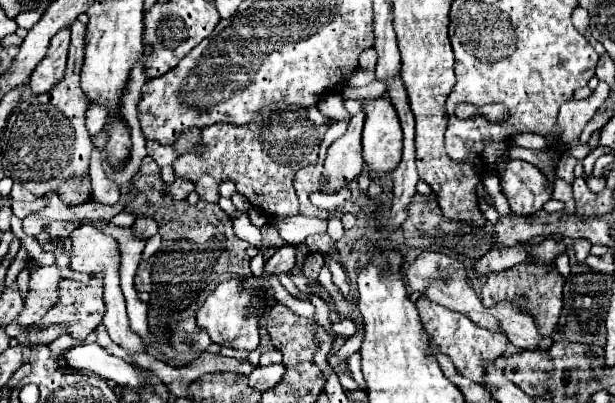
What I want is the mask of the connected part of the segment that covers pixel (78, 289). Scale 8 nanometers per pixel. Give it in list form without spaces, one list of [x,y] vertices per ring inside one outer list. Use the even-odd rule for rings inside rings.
[[[92,275],[90,283],[78,283],[72,279],[60,281],[58,303],[32,327],[48,327],[54,323],[70,323],[68,333],[80,343],[84,337],[102,321],[104,301],[102,301],[102,279]]]

